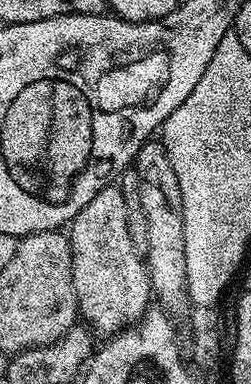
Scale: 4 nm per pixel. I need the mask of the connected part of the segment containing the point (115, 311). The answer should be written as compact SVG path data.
M108 184L77 216L69 223L71 239L71 259L73 260L73 288L79 305L78 317L96 335L110 336L119 334L127 327L135 325L147 313L153 302L151 281L140 251L133 248L133 240L129 240L127 227L127 205L122 189L115 184Z

